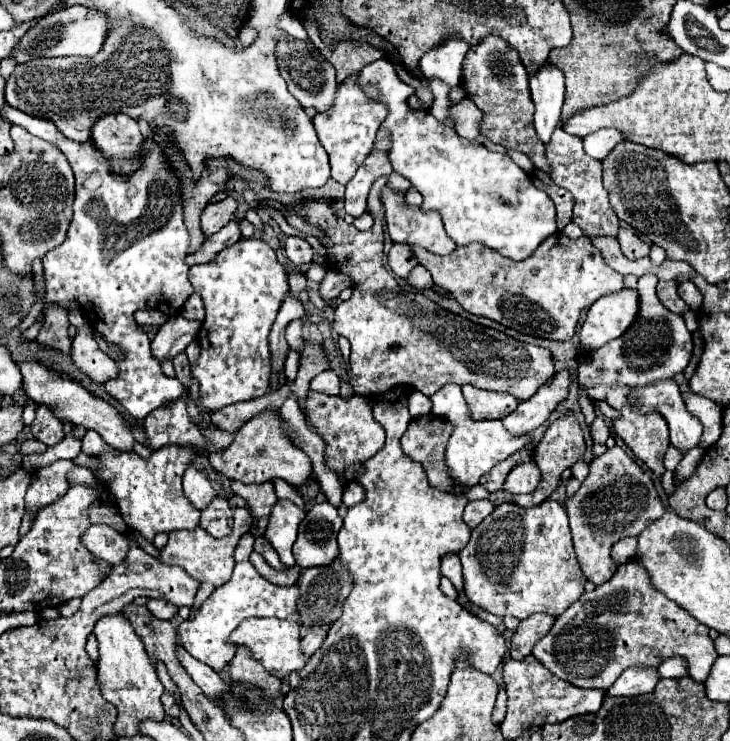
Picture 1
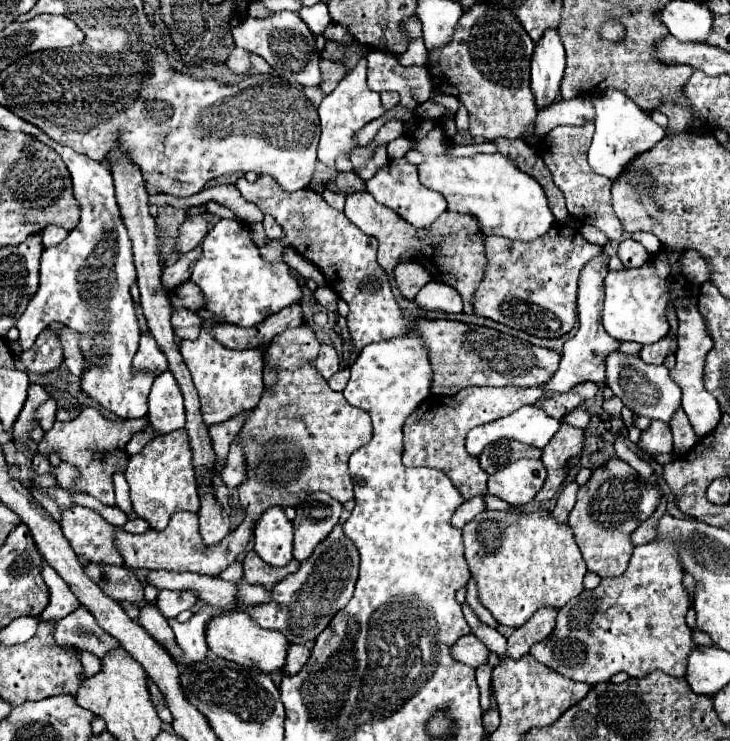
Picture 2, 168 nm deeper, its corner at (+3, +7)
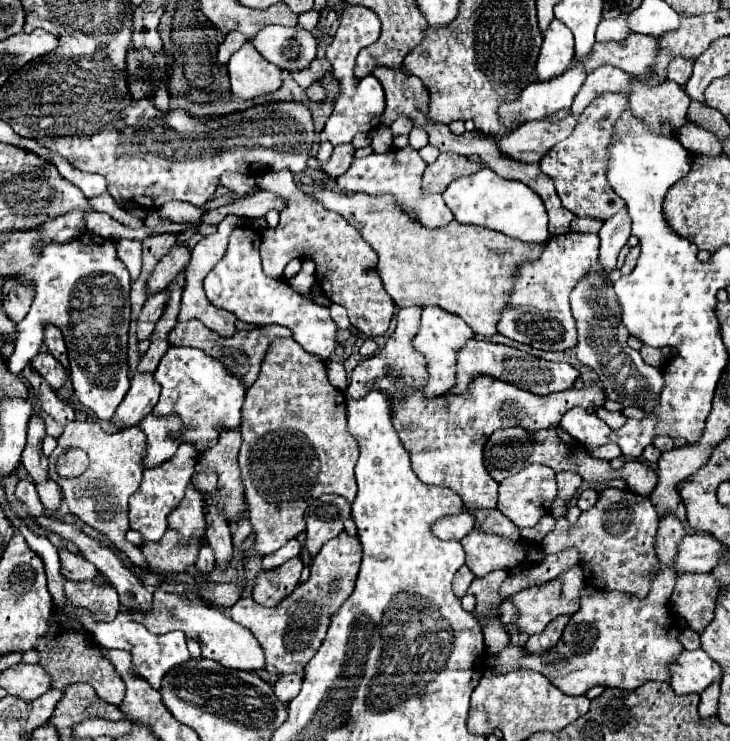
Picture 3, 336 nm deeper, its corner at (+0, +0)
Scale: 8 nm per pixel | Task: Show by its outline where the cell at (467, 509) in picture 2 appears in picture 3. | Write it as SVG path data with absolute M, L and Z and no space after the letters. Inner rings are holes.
M466 512L456 514L456 516L438 518L438 522L434 522L434 536L440 540L460 540L470 530L474 530L474 516Z

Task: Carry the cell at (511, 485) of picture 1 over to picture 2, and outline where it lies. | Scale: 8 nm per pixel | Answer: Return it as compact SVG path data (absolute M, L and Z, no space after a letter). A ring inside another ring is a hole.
M517 459L489 477L489 493L513 507L527 505L545 481L545 467L539 459Z

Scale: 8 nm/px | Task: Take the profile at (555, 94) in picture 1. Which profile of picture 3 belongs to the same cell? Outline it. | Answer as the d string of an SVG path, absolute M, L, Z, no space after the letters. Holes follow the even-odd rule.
M554 18L544 32L544 42L540 46L540 56L536 64L538 76L542 80L556 78L566 70L566 66L570 66L572 56L574 56L574 38L570 30Z

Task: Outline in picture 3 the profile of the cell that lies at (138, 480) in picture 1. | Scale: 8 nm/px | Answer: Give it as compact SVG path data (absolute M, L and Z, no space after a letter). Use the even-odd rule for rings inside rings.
M182 444L174 458L164 462L162 466L154 470L146 470L140 488L130 496L130 528L142 534L142 544L146 542L158 542L168 526L168 514L178 506L178 502L184 498L184 490L194 474L194 464L196 464L198 452L192 446Z

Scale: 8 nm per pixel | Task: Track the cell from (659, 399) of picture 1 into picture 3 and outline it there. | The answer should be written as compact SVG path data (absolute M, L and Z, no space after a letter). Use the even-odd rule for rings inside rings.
M598 264L586 272L586 278L580 278L570 294L570 306L578 328L578 346L576 356L580 364L592 368L604 384L604 392L610 400L618 400L624 406L644 408L646 414L652 414L658 396L664 388L664 380L658 368L648 366L640 352L628 346L628 330L622 326L622 310L618 306L618 296L614 294L610 278L602 278Z

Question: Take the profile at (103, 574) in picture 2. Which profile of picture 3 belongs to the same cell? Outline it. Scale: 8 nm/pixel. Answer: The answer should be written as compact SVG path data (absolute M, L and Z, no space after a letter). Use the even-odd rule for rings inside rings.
M64 544L58 548L58 554L60 554L60 570L66 580L74 580L74 582L100 580L100 574L94 568L94 564L86 562L80 554L68 552L68 548Z

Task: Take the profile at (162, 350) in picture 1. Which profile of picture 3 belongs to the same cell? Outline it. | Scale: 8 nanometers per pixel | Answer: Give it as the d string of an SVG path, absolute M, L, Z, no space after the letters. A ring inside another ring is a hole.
M136 374L132 378L130 390L126 392L126 398L120 402L112 424L116 430L124 430L130 426L138 426L146 414L152 412L160 396L160 386L154 380L152 374Z

